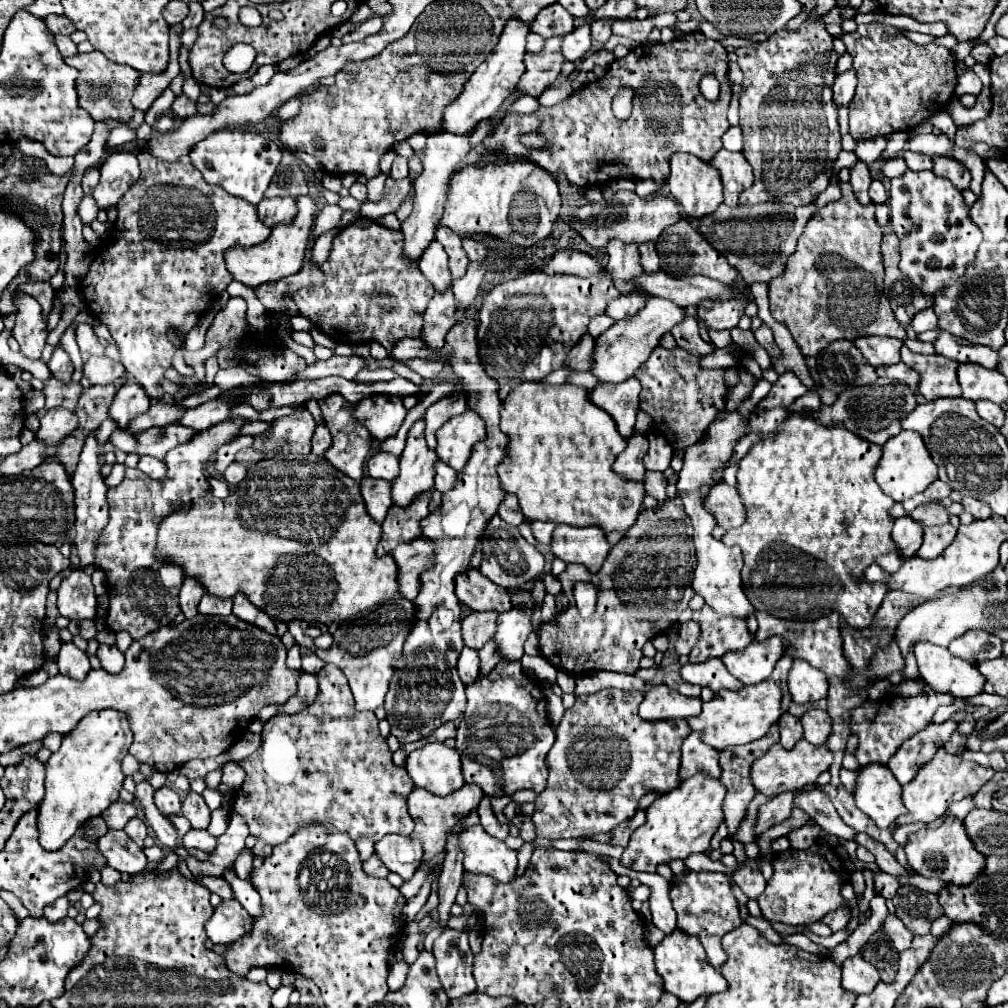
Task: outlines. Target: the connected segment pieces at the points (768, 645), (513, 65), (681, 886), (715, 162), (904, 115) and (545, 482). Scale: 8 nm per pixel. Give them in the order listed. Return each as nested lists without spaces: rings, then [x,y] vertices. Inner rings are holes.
[[[781,637],[753,641],[737,653],[727,653],[725,657],[721,657],[721,661],[729,669],[729,673],[737,677],[741,683],[761,683],[771,675],[775,663],[785,653],[783,645],[785,641]]]
[[[517,17],[507,21],[503,33],[501,33],[501,39],[495,45],[493,53],[475,69],[475,73],[467,81],[463,93],[459,95],[459,99],[453,101],[449,107],[445,107],[445,113],[443,113],[445,131],[461,135],[461,133],[467,133],[469,129],[473,129],[479,121],[489,119],[489,117],[495,115],[499,105],[515,91],[517,81],[525,73],[523,57],[525,57],[525,37],[527,37],[527,33],[529,33],[529,25],[525,25],[523,21],[517,21]]]
[[[689,871],[681,877],[679,883],[671,887],[671,901],[677,913],[677,927],[689,935],[699,937],[709,963],[717,969],[717,965],[725,961],[725,951],[721,949],[721,937],[727,931],[741,925],[737,899],[731,891],[729,877],[723,873],[711,873],[711,871]]]
[[[719,149],[711,159],[711,165],[719,169],[723,179],[723,203],[735,207],[739,193],[751,187],[753,183],[751,165],[743,157],[743,153],[733,153],[727,149]]]
[[[879,21],[871,25],[859,25],[853,33],[841,33],[839,39],[845,43],[847,53],[853,57],[853,69],[857,73],[857,91],[849,105],[849,133],[855,141],[865,141],[895,131],[909,133],[939,109],[947,109],[957,85],[957,61],[947,47],[937,43],[917,45],[905,35],[905,29],[897,29],[889,23]]]
[[[523,381],[501,403],[501,431],[509,437],[505,457],[497,465],[501,487],[517,495],[521,511],[529,521],[555,521],[573,527],[599,525],[605,533],[615,529],[623,533],[635,523],[646,495],[644,483],[623,479],[611,471],[611,463],[625,449],[627,439],[617,433],[605,409],[597,409],[589,401],[587,389],[571,383],[547,385],[541,381]]]

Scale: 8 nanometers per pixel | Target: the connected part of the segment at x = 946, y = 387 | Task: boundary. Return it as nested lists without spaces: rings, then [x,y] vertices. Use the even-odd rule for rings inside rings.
[[[907,345],[901,347],[901,361],[909,365],[909,369],[917,369],[921,377],[919,393],[927,399],[939,397],[961,397],[961,387],[957,381],[957,361],[943,355],[919,355],[913,353]]]

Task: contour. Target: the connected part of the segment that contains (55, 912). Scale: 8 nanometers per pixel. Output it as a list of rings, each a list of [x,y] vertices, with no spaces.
[[[59,897],[53,905],[45,907],[45,919],[47,921],[61,921],[63,917],[67,917],[67,907],[69,907],[69,899]]]

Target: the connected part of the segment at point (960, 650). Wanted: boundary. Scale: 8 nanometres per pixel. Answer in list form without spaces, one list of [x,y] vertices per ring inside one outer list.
[[[973,629],[973,633],[963,633],[961,637],[955,637],[947,645],[949,653],[955,657],[969,661],[973,665],[979,665],[985,659],[1001,657],[1001,639],[993,633],[985,633],[983,629]]]

